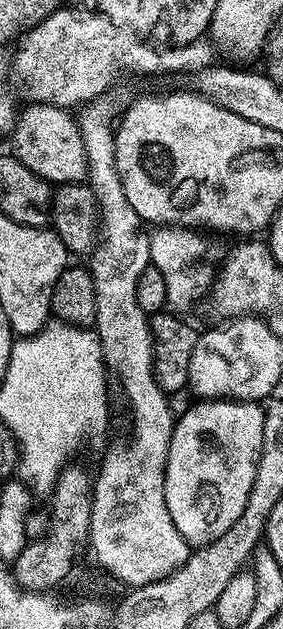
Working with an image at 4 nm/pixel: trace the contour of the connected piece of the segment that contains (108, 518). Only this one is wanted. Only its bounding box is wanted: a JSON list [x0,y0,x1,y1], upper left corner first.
[76,95,192,587]

